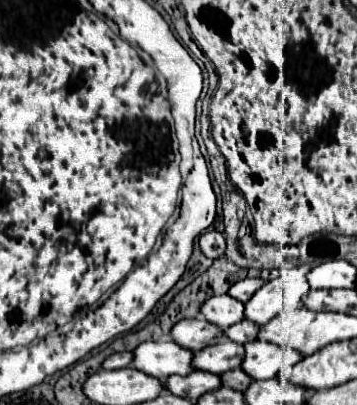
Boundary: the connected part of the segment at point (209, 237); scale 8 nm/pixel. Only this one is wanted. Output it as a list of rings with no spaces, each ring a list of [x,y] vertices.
[[[216,230],[206,232],[206,234],[200,236],[200,248],[202,248],[204,256],[216,260],[216,258],[220,258],[224,254],[224,248],[226,248],[224,236],[220,232],[216,232]]]

